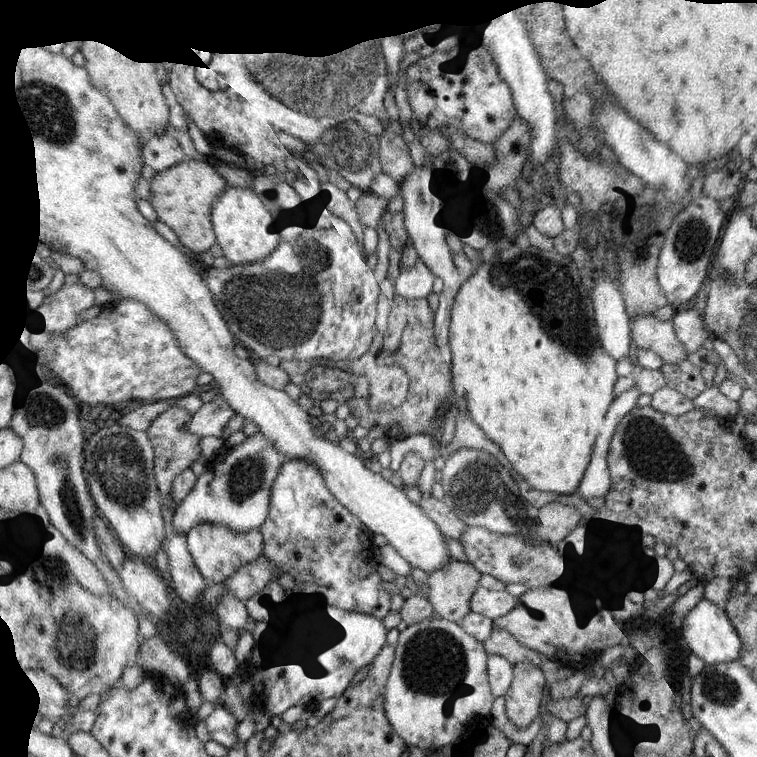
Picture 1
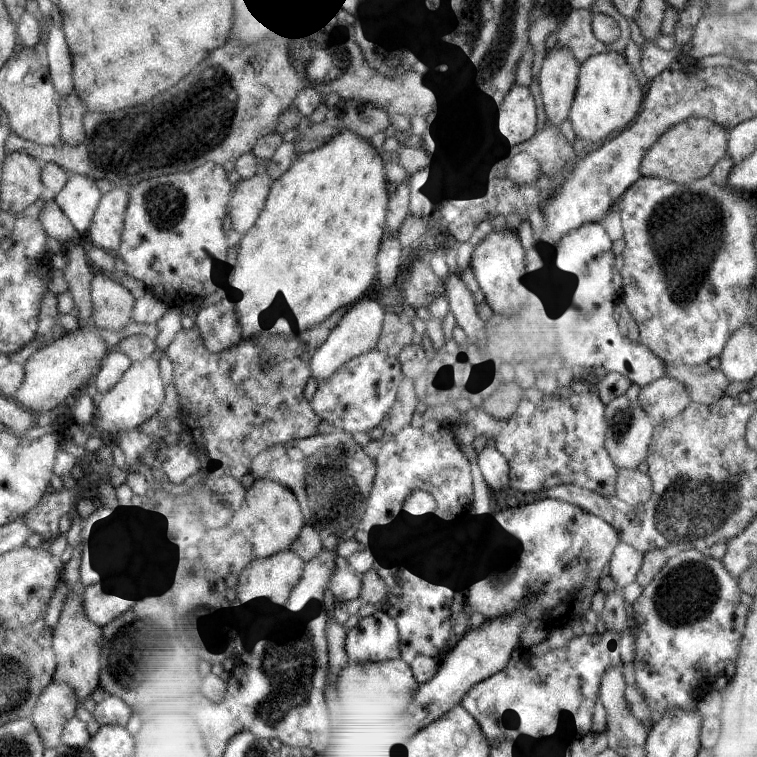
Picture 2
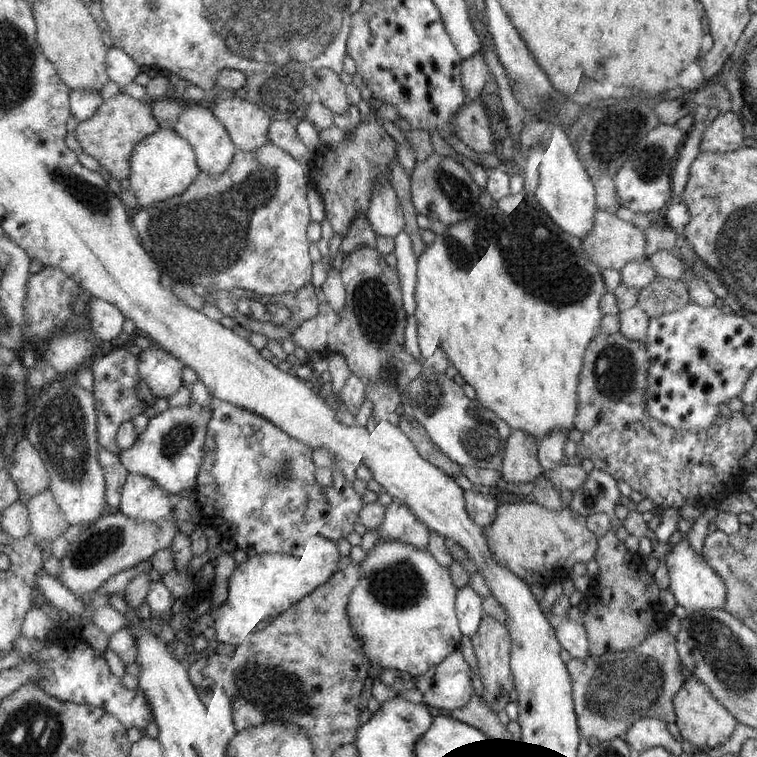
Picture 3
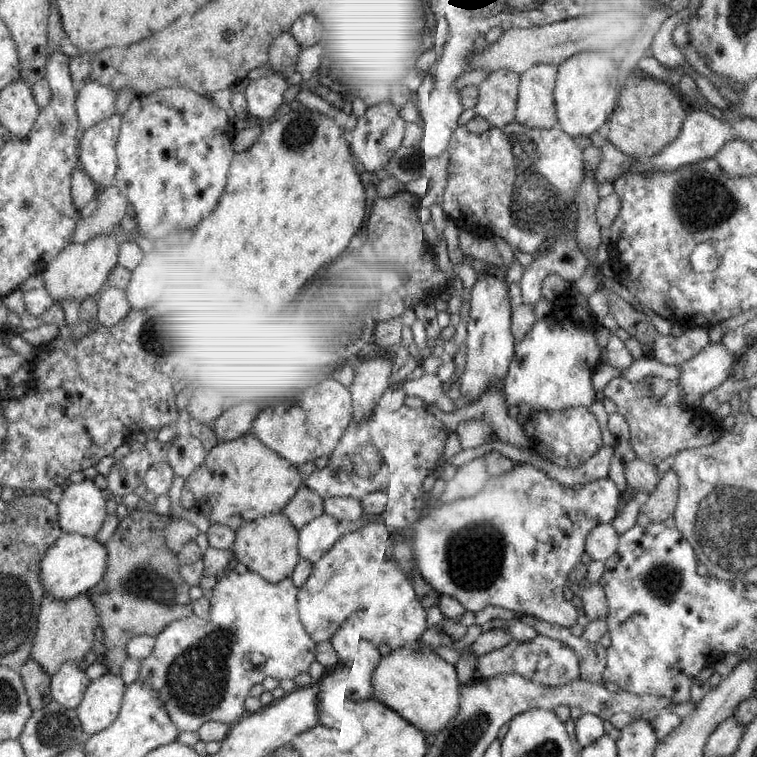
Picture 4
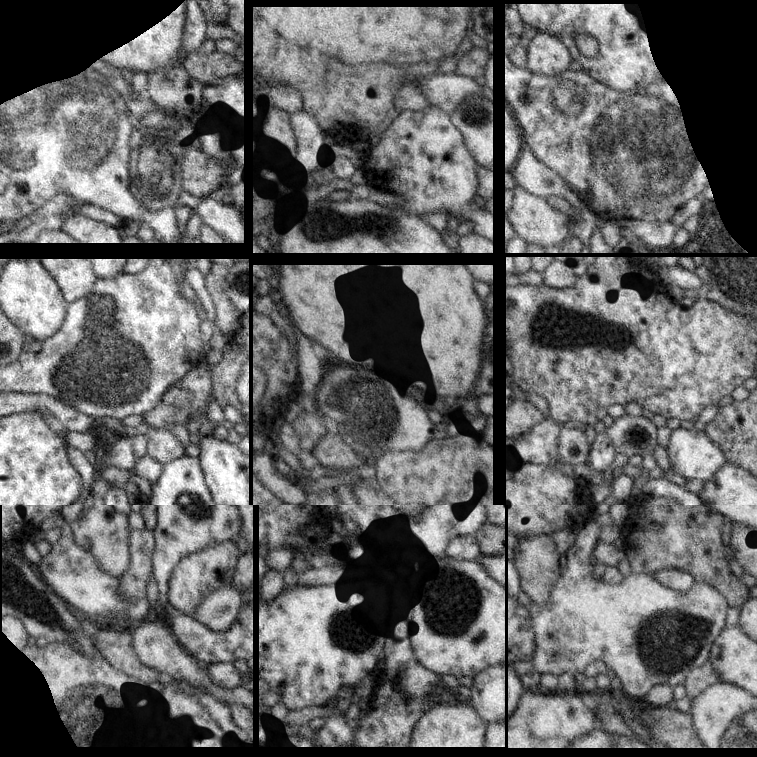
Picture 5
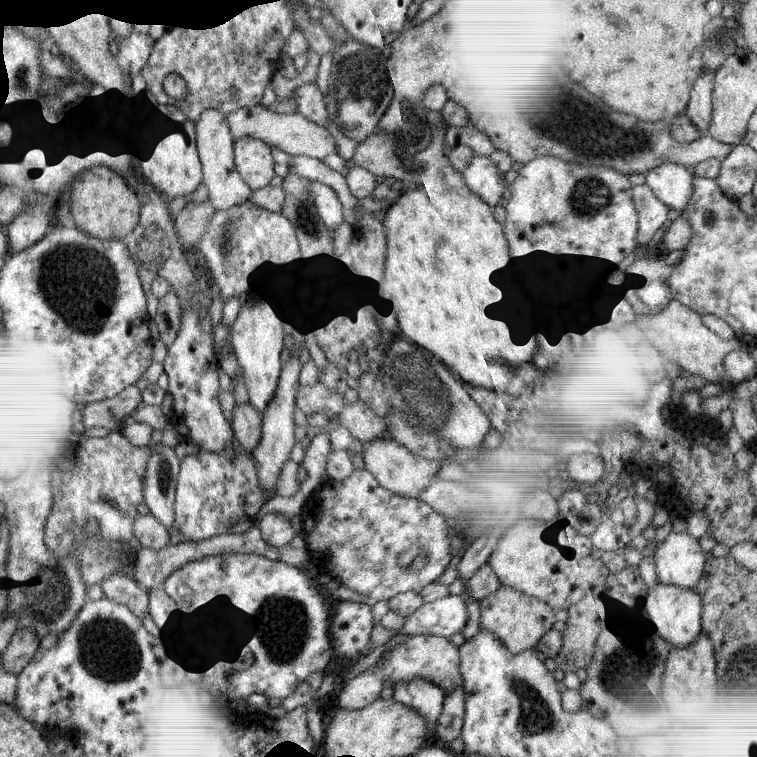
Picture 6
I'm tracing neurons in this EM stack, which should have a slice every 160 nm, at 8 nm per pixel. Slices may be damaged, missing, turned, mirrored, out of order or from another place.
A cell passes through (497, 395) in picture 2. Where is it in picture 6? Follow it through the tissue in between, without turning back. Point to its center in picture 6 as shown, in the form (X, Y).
(248, 423)

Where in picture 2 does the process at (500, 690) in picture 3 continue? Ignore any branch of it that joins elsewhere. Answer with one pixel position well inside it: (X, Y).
(265, 584)

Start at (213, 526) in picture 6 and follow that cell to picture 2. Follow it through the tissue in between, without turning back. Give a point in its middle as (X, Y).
(549, 441)

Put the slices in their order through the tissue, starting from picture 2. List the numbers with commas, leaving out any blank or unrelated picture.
2, 6, 4, 5, 1, 3

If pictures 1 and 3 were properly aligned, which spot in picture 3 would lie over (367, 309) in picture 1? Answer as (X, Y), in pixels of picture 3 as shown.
(299, 234)

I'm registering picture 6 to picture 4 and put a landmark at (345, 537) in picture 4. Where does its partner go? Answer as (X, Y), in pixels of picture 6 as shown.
(434, 621)

